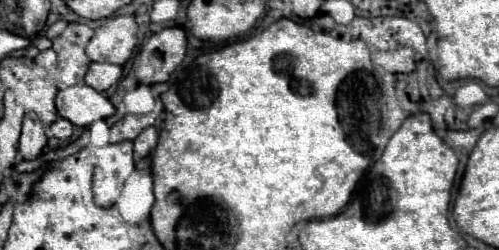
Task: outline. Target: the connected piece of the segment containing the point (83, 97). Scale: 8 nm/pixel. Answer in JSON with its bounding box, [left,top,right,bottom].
[56,83,116,127]

